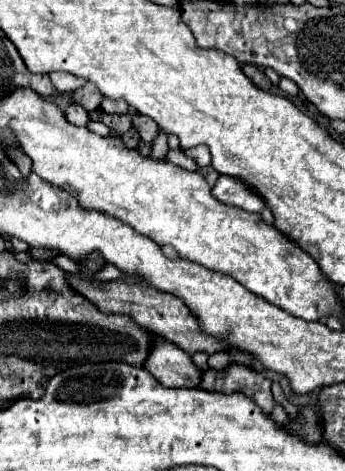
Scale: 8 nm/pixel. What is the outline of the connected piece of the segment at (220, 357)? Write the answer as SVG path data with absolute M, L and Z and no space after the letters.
M225 352L215 353L213 355L210 355L208 358L209 366L216 370L224 369L233 363L235 362Z

